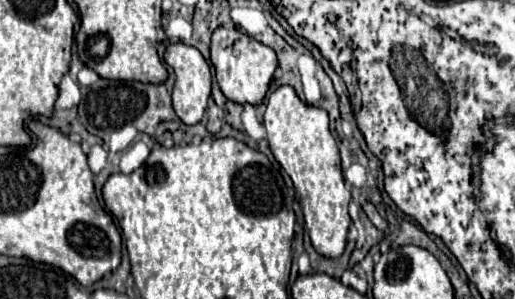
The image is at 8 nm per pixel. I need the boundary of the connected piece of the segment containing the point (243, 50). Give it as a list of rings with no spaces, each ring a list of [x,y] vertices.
[[[218,27],[212,33],[210,59],[212,59],[216,79],[218,79],[218,85],[220,85],[222,93],[228,99],[232,99],[236,103],[242,103],[242,105],[244,103],[258,105],[264,99],[264,95],[268,91],[268,85],[272,81],[274,69],[278,67],[276,53],[270,47],[262,45],[260,41],[256,41],[250,35],[246,35],[238,29],[232,29],[232,27]]]

